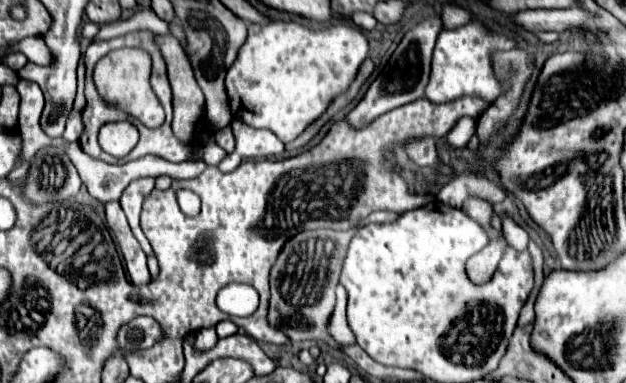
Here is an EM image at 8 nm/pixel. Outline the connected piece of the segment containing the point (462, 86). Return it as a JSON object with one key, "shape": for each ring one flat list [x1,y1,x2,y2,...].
{"shape":[[469,22,457,30,443,30,437,38,431,62,431,80,425,88,425,96,431,102,451,102,461,96,479,96,493,102,501,94,501,84,491,70,491,54,497,50,509,50,515,40,505,36,491,36,479,22]]}

